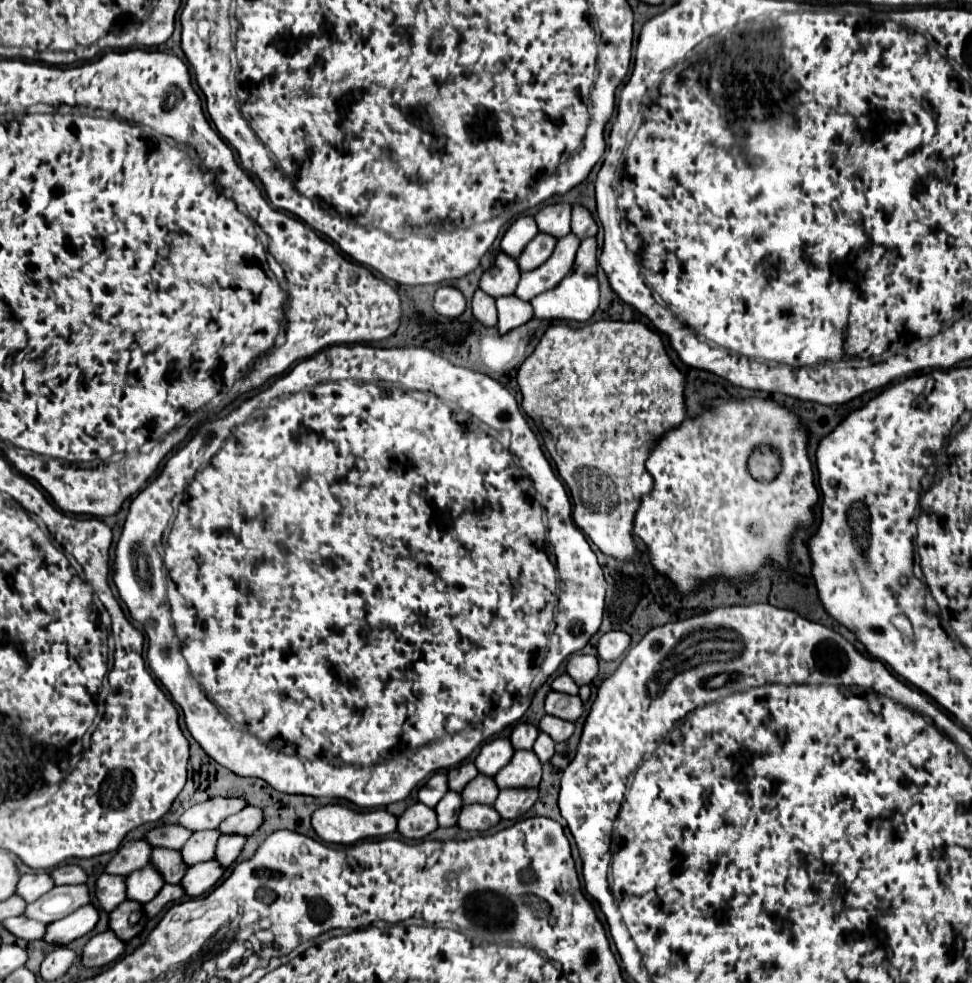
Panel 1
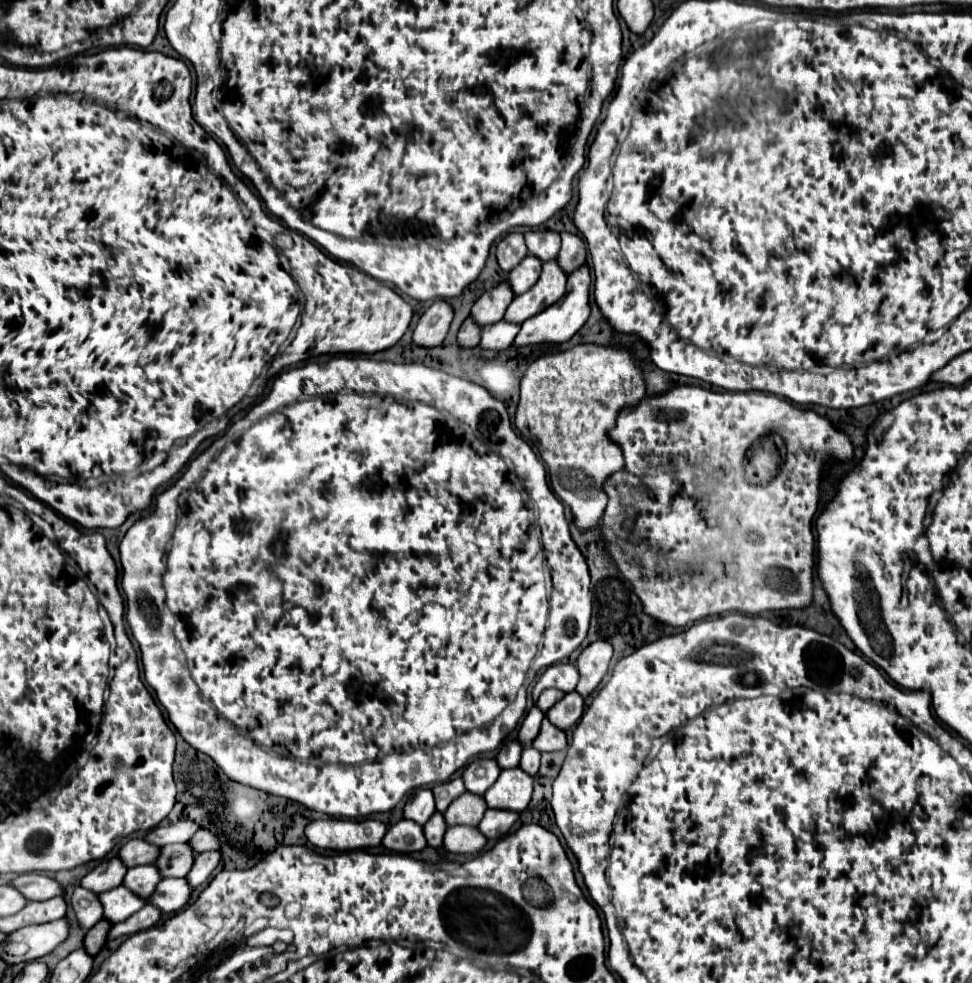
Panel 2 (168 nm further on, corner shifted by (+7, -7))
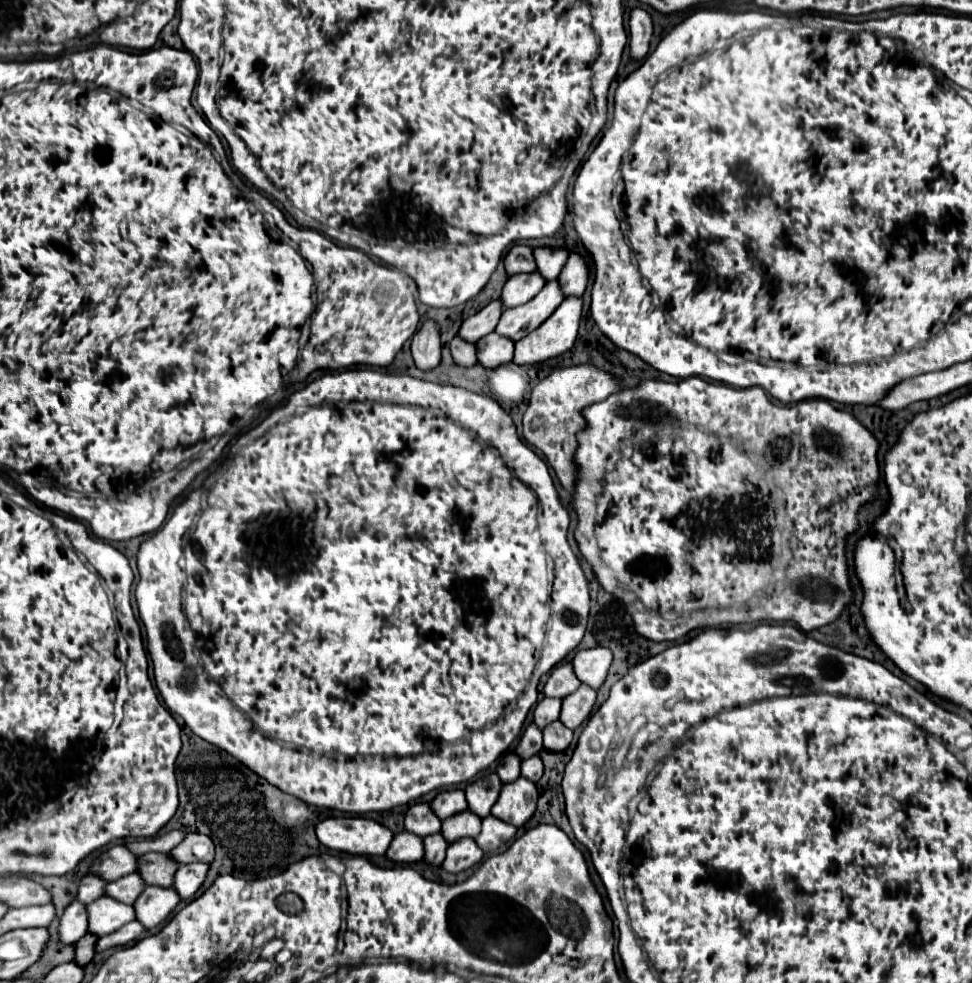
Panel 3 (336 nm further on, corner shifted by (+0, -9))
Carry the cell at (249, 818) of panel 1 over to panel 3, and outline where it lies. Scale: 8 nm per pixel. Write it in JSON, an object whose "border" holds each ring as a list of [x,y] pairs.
{"border":[[[188,834],[174,852],[170,852],[174,860],[180,864],[190,864],[190,862],[212,862],[214,860],[214,844],[208,836],[204,834]]]}

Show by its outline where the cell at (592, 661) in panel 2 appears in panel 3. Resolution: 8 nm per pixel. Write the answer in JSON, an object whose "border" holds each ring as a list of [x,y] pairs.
{"border":[[[598,646],[598,648],[588,648],[588,650],[578,650],[572,664],[574,664],[574,672],[578,680],[598,690],[606,680],[612,660],[614,660],[612,650]]]}

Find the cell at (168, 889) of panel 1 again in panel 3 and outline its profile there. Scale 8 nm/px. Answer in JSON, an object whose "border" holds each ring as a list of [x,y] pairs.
{"border":[[[134,920],[122,926],[118,932],[112,932],[110,936],[102,936],[102,940],[98,940],[96,944],[96,952],[102,952],[106,948],[116,948],[116,946],[126,946],[134,940],[140,940],[144,934],[146,934],[146,928],[138,920]]]}

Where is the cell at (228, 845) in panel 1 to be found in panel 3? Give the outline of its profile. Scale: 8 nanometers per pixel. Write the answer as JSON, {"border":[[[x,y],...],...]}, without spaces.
{"border":[[[194,862],[194,864],[186,864],[186,866],[178,868],[178,876],[174,882],[176,892],[182,898],[194,896],[198,892],[198,888],[204,884],[208,870],[210,870],[210,864],[206,864],[206,862]]]}

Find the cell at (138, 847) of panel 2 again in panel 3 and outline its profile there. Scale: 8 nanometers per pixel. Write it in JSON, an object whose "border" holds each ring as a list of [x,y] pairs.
{"border":[[[124,844],[112,846],[110,850],[102,852],[100,858],[94,860],[90,872],[102,874],[104,880],[114,882],[126,874],[138,872],[138,856],[134,852],[130,852],[128,848],[124,848]]]}

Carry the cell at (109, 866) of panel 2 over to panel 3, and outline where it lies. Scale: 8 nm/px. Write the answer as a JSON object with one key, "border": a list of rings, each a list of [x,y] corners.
{"border":[[[86,874],[82,880],[80,880],[80,886],[78,886],[78,896],[76,900],[82,900],[84,904],[90,904],[94,902],[96,898],[104,896],[104,890],[106,890],[106,880],[98,874]]]}

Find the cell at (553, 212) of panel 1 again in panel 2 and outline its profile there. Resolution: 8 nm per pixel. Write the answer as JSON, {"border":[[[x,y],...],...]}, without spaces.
{"border":[[[545,230],[545,232],[527,232],[525,234],[525,244],[531,256],[539,258],[541,262],[555,260],[561,248],[561,238],[557,232]]]}

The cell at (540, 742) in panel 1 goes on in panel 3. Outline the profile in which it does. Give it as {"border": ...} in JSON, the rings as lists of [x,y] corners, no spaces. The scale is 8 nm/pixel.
{"border":[[[536,754],[528,760],[522,760],[522,776],[532,780],[532,782],[538,782],[542,778],[542,772],[544,772],[544,764],[542,764],[542,758]]]}

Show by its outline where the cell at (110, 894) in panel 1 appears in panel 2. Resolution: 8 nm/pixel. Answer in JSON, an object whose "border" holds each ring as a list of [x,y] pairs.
{"border":[[[77,886],[71,896],[71,906],[77,916],[77,924],[81,930],[93,928],[103,918],[103,906],[97,898],[97,894],[91,894],[89,890]]]}

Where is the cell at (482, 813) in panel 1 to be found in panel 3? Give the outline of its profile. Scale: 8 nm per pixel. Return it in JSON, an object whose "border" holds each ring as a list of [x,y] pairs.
{"border":[[[462,838],[462,840],[456,840],[448,846],[448,856],[444,860],[444,868],[448,872],[462,872],[462,870],[468,870],[472,868],[476,862],[480,862],[484,856],[482,848],[476,844],[474,838]]]}

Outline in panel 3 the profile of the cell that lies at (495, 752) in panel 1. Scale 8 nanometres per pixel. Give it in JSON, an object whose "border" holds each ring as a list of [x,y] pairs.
{"border":[[[496,772],[486,774],[486,776],[480,776],[478,780],[474,780],[472,784],[466,786],[468,808],[474,814],[486,818],[490,814],[492,804],[498,800],[500,788],[502,788],[502,782],[500,782],[500,778],[498,778]]]}

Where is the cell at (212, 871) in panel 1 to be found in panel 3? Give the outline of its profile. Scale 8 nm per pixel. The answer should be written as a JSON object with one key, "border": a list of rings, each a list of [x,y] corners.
{"border":[[[148,886],[136,900],[134,908],[138,910],[138,920],[146,924],[146,928],[156,928],[158,924],[166,922],[180,902],[182,898],[174,888]]]}

